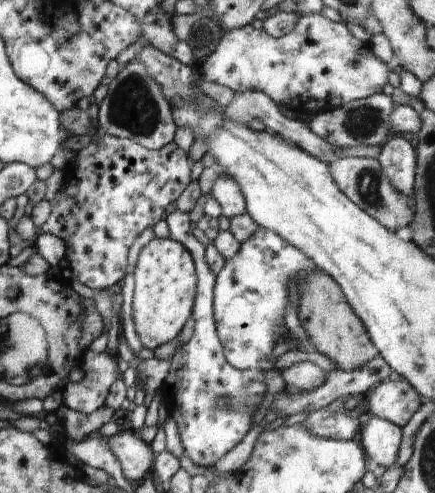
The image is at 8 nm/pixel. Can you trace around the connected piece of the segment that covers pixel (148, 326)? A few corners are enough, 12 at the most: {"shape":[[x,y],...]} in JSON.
{"shape":[[153,237],[134,267],[142,345],[176,339],[197,273],[177,241]]}

